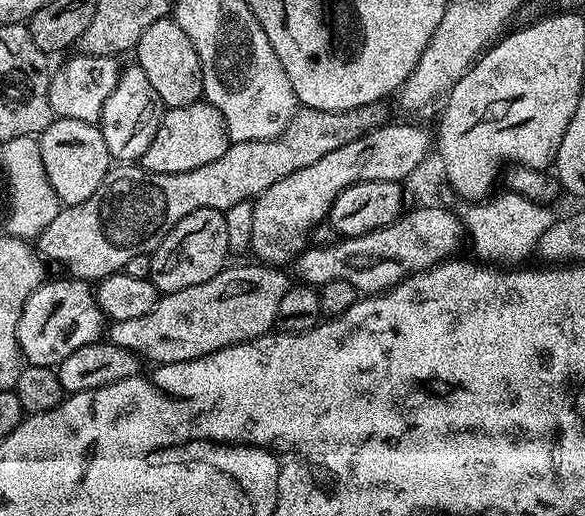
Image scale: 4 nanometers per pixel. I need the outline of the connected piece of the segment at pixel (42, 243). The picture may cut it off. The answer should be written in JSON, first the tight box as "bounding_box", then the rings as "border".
{"bounding_box":[35,103,383,281],"border":[[[375,103],[367,105],[366,107],[347,109],[346,111],[320,111],[319,109],[311,109],[310,107],[301,107],[297,114],[293,116],[293,120],[289,123],[285,132],[278,135],[276,139],[243,141],[242,143],[230,142],[229,148],[223,153],[223,157],[217,158],[216,161],[211,161],[211,165],[199,165],[199,169],[191,169],[187,173],[151,173],[150,171],[144,171],[140,165],[110,166],[109,171],[103,177],[103,181],[99,185],[99,189],[95,189],[95,193],[91,193],[91,197],[87,197],[87,201],[62,206],[61,212],[55,217],[55,221],[51,221],[51,225],[47,225],[47,229],[43,229],[43,233],[37,236],[35,240],[36,250],[39,252],[42,260],[47,261],[47,259],[50,259],[51,262],[58,263],[61,267],[66,267],[66,269],[69,270],[66,272],[74,279],[100,281],[106,279],[108,275],[116,275],[124,272],[127,261],[131,261],[131,257],[135,257],[136,255],[152,256],[153,250],[163,242],[167,237],[167,233],[171,233],[171,229],[175,229],[175,225],[179,221],[183,221],[183,217],[187,217],[187,213],[195,213],[195,209],[226,211],[227,209],[231,209],[231,205],[239,205],[239,201],[256,200],[257,196],[261,195],[267,189],[271,189],[273,179],[269,177],[280,177],[290,171],[307,169],[307,165],[315,165],[315,161],[319,161],[319,157],[327,157],[327,153],[332,153],[334,149],[343,149],[343,145],[347,145],[351,141],[363,137],[367,132],[375,130],[376,127],[382,126],[383,118],[381,119],[381,109],[382,108]]]}

